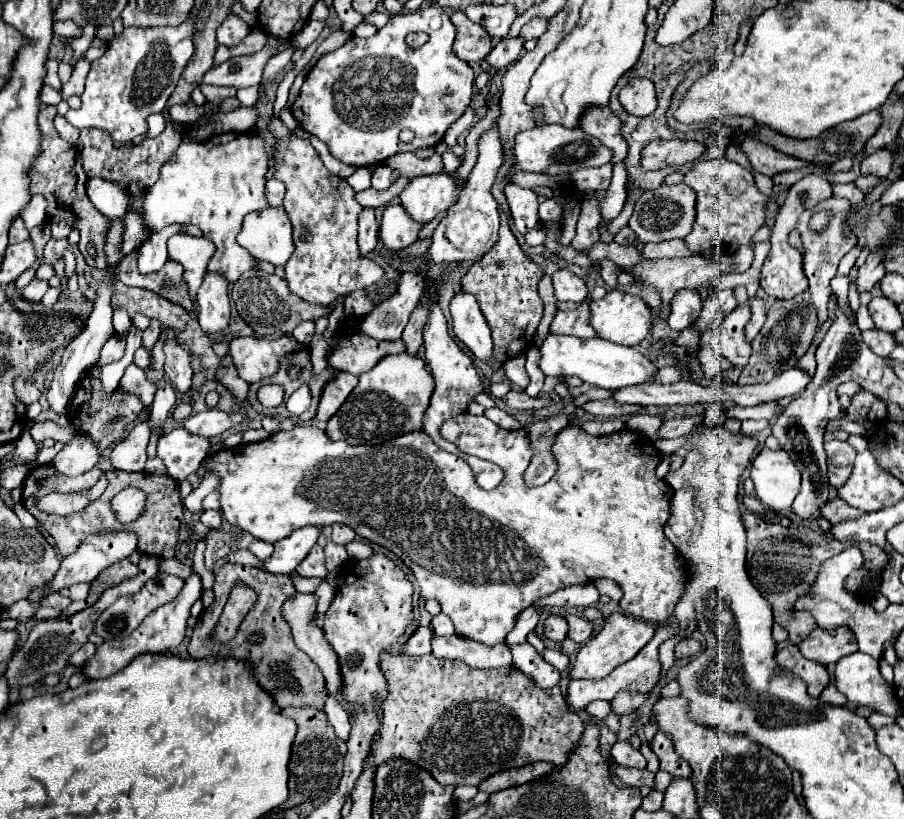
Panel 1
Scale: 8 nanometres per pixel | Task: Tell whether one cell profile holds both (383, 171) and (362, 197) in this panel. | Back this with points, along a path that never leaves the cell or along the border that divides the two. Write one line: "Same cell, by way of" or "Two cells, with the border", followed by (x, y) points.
Two cells, with the border (372, 187), (375, 188), (375, 190), (385, 191), (387, 190), (387, 188), (389, 188), (389, 186), (392, 186), (400, 177)

